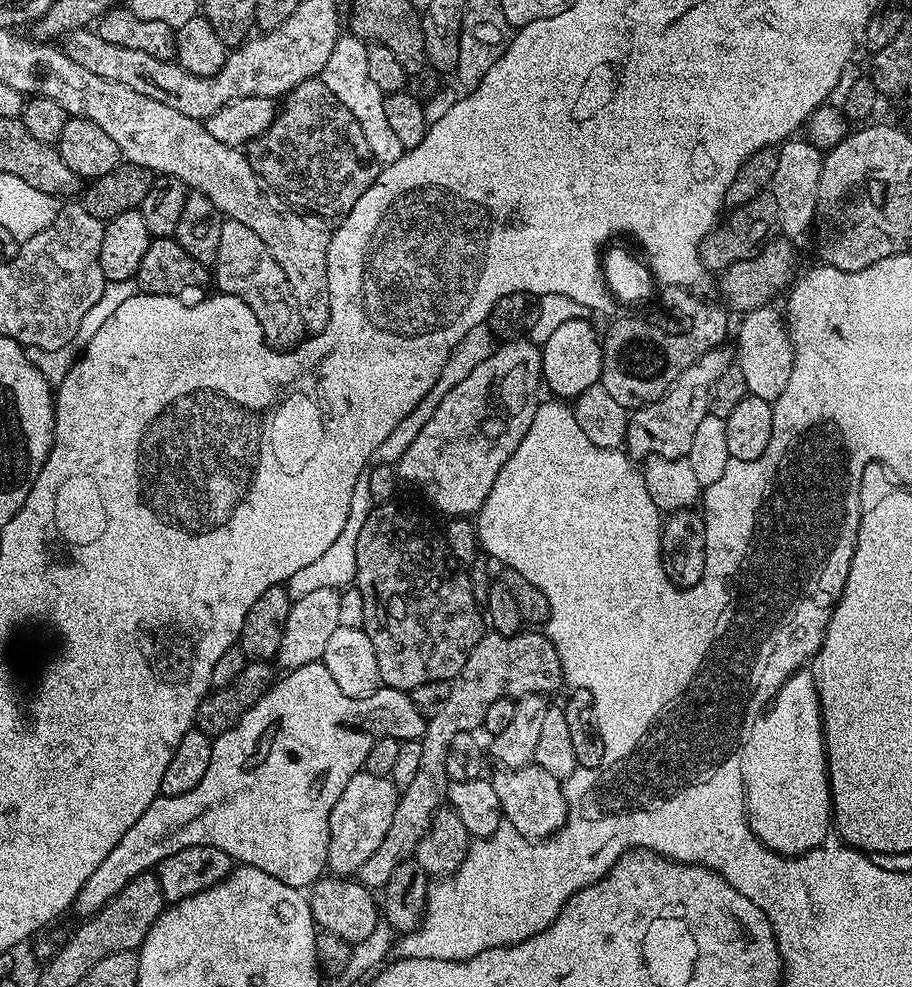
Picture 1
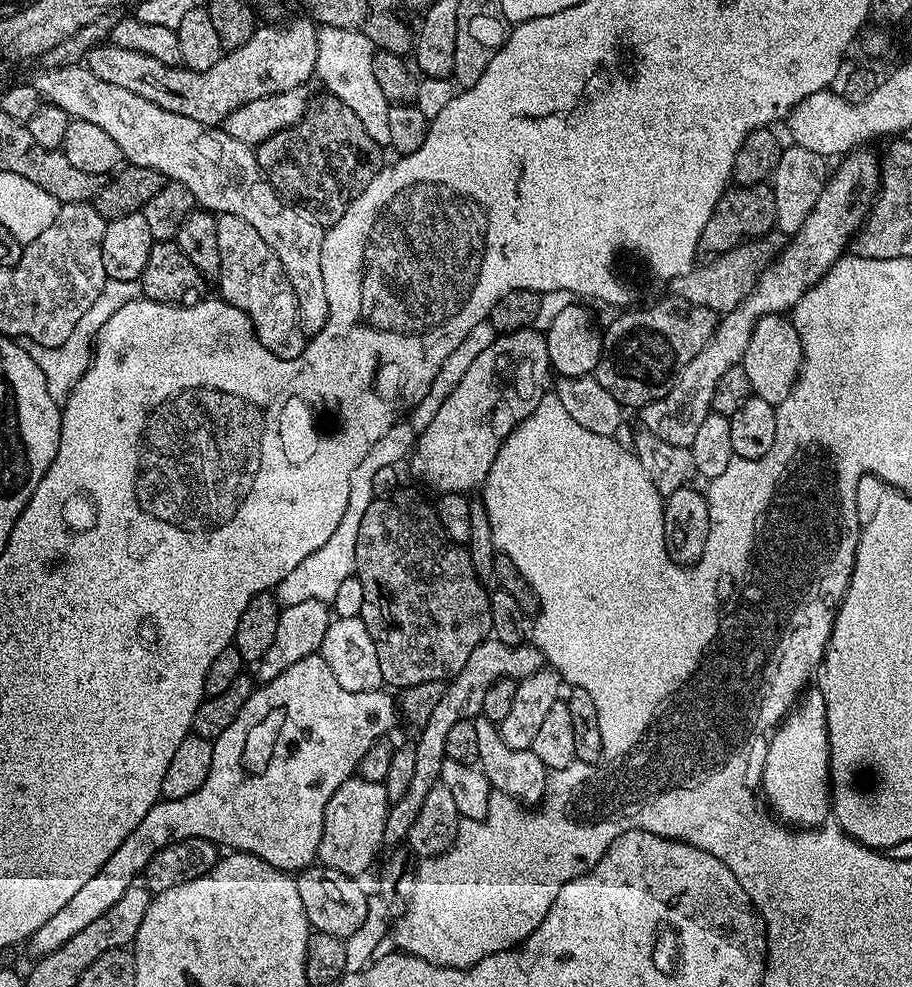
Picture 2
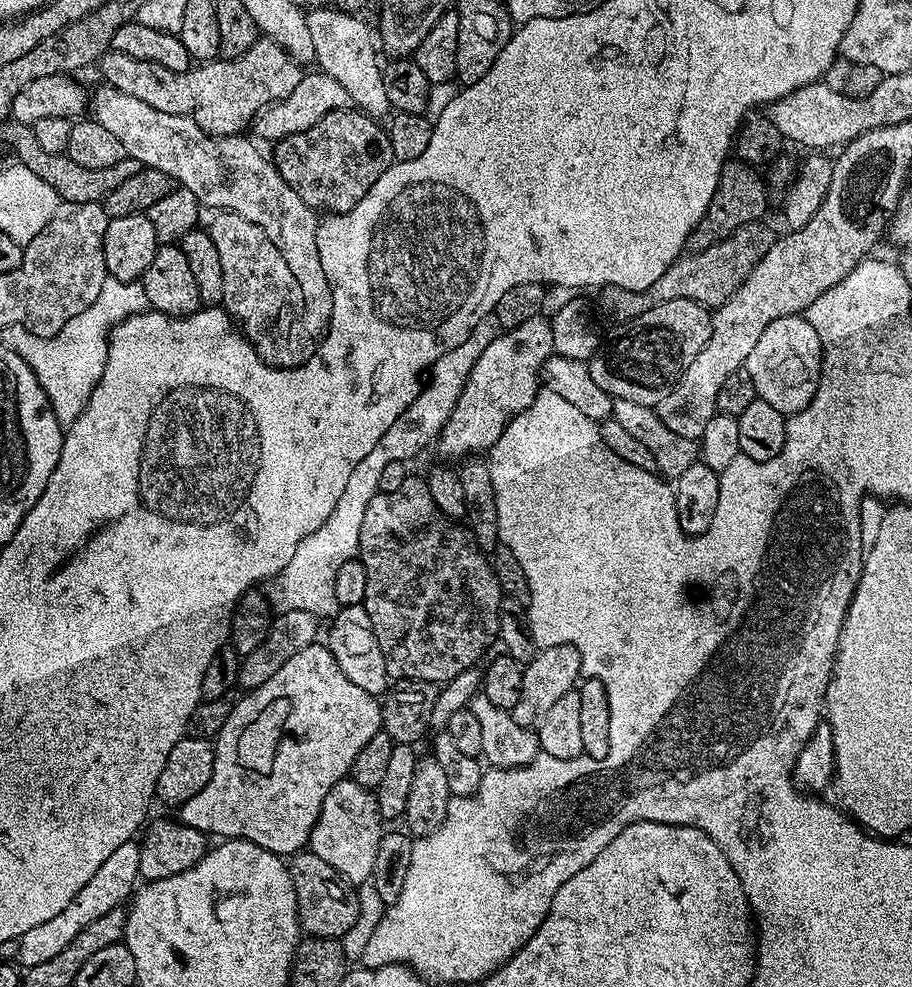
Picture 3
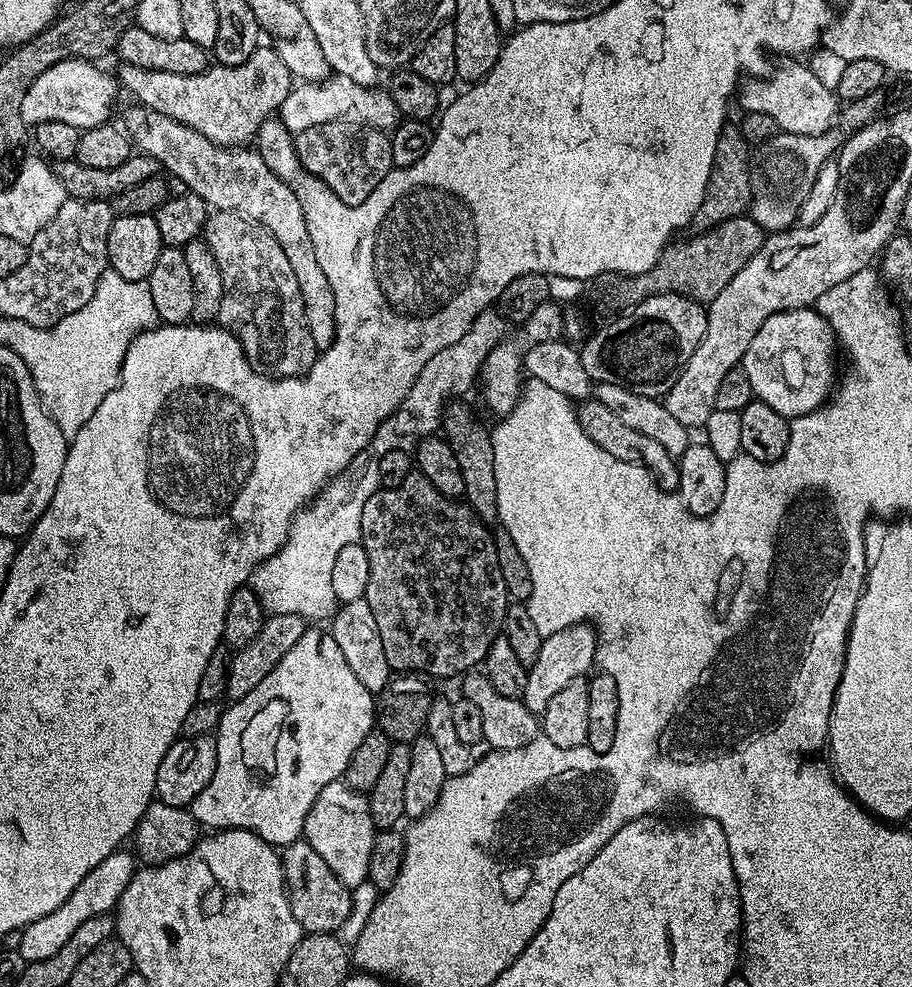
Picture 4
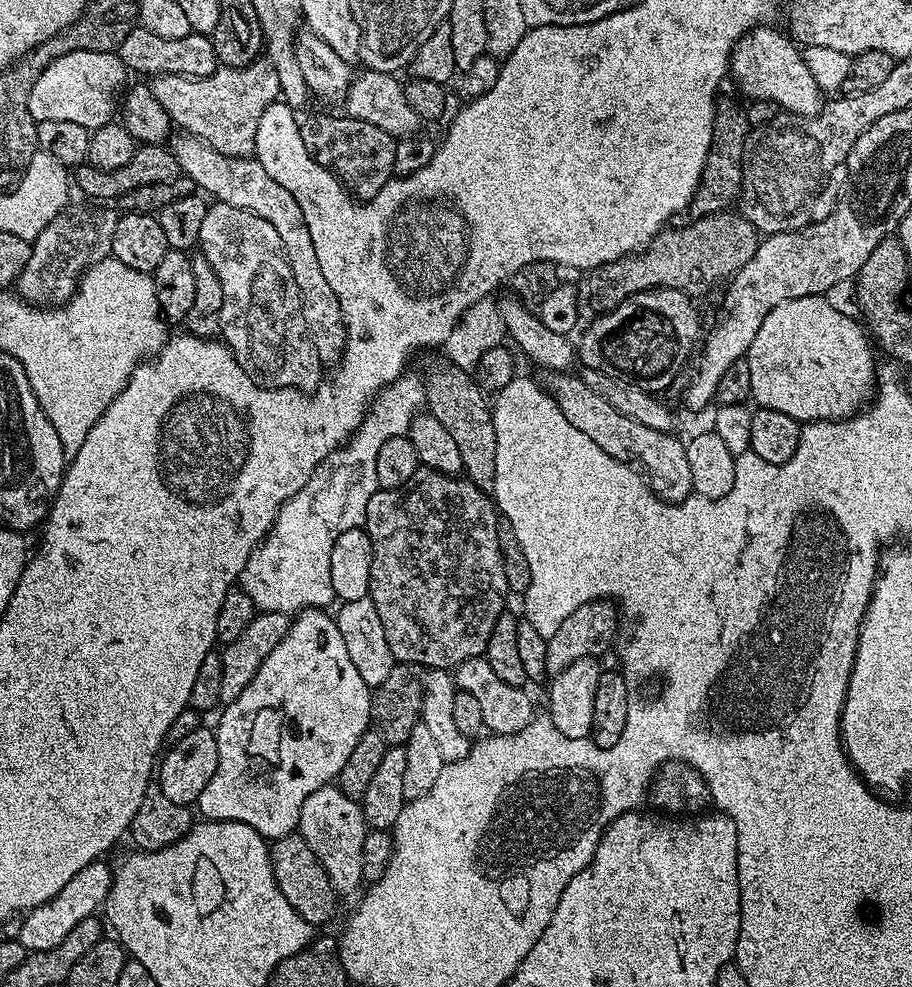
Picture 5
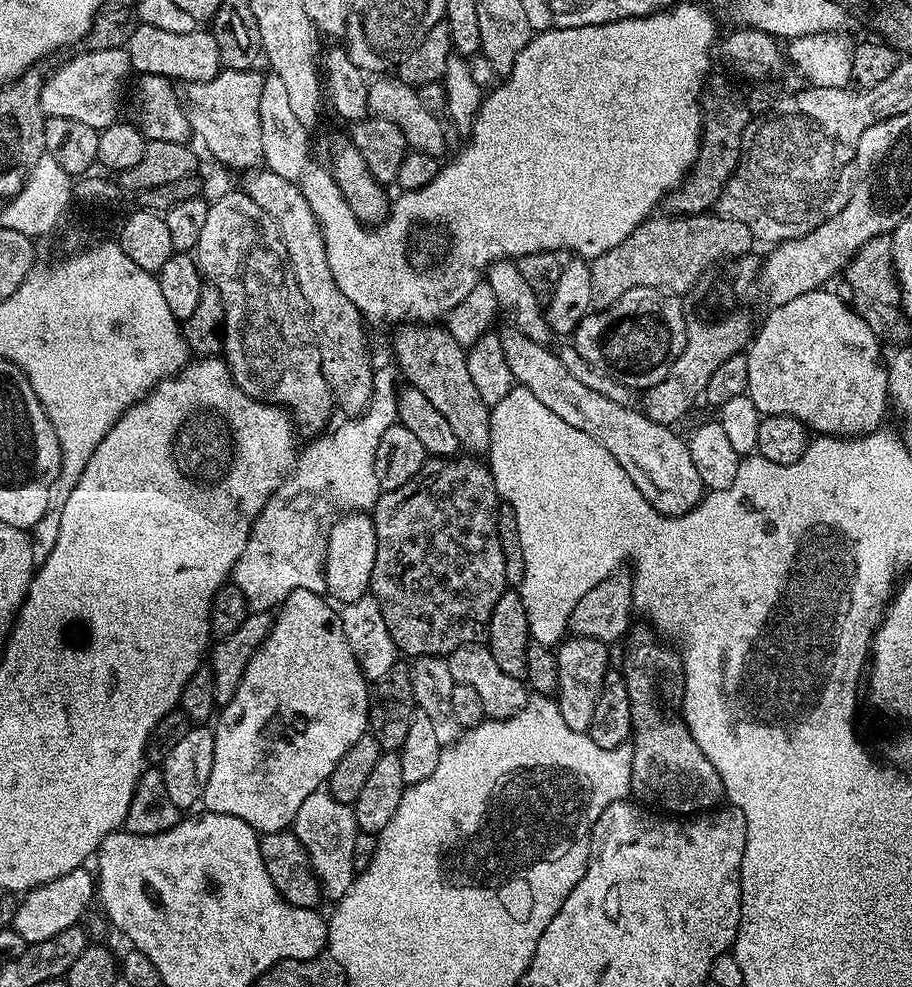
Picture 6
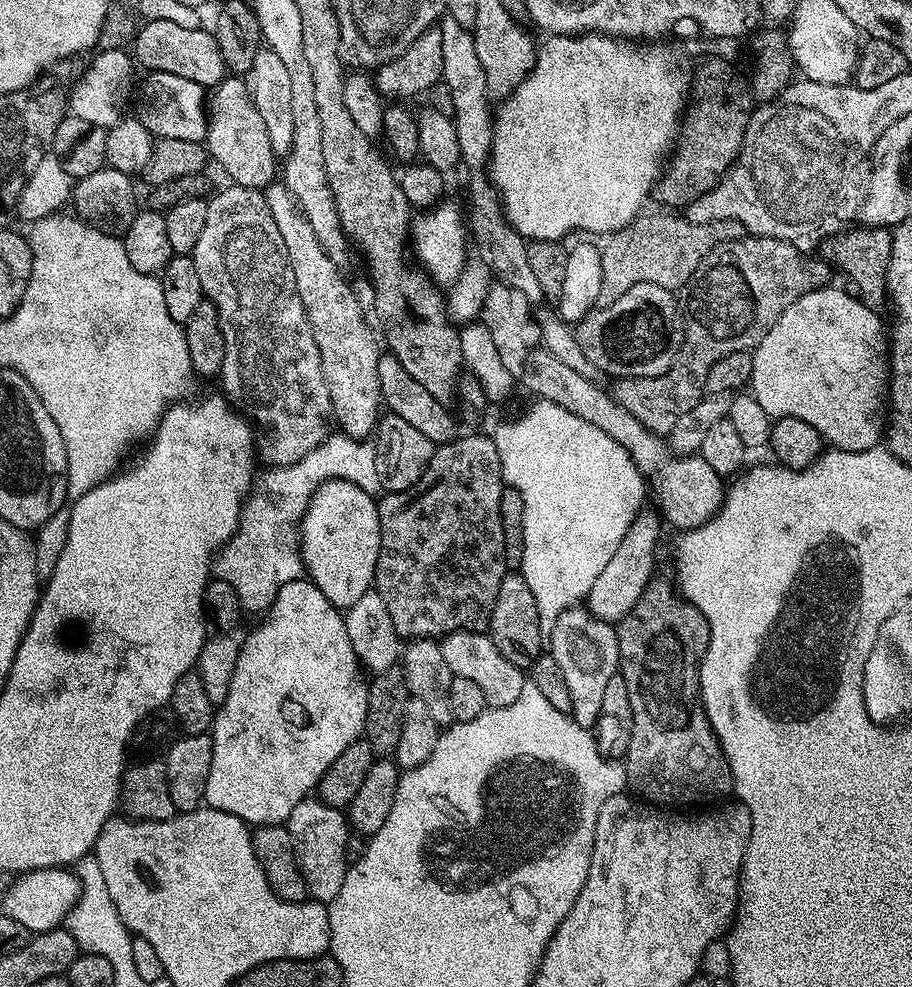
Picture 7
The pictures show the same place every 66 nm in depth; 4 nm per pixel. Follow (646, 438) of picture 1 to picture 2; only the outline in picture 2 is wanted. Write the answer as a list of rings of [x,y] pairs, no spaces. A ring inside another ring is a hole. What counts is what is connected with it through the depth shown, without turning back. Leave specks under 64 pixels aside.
[[[853,150],[839,161],[841,164],[837,168],[835,165],[814,210],[810,210],[810,218],[802,222],[779,256],[757,278],[756,285],[748,291],[748,297],[732,312],[725,312],[717,319],[714,334],[676,375],[672,389],[661,400],[639,409],[643,431],[662,438],[662,442],[691,448],[702,422],[712,412],[714,386],[718,386],[718,378],[722,378],[730,366],[743,361],[757,322],[764,316],[787,313],[845,255],[856,233],[863,228],[880,191],[881,161],[874,153],[864,151]]]

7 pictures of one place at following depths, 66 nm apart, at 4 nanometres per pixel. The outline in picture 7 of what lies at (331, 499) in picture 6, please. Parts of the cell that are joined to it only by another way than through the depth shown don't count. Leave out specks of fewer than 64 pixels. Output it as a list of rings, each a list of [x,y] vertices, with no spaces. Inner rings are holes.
[[[343,434],[329,435],[296,464],[272,466],[264,471],[255,477],[252,490],[244,501],[238,531],[216,553],[211,570],[215,579],[234,586],[241,609],[248,611],[249,608],[257,614],[270,607],[278,590],[305,575],[298,547],[298,525],[303,521],[312,496],[325,482],[345,480],[373,494],[381,491],[375,443]]]

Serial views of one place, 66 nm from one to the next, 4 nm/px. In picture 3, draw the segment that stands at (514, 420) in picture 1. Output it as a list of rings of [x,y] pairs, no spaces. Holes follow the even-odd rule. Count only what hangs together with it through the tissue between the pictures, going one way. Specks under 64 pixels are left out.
[[[543,315],[530,318],[526,322],[519,324],[517,328],[509,328],[501,331],[478,354],[478,362],[474,362],[474,370],[470,370],[470,378],[466,378],[466,386],[462,386],[462,394],[458,398],[452,413],[438,437],[440,452],[444,456],[460,456],[459,458],[468,458],[473,454],[487,453],[506,430],[506,426],[515,416],[522,414],[530,402],[534,402],[537,392],[542,385],[540,382],[540,367],[553,355],[554,334],[552,333],[552,321]]]

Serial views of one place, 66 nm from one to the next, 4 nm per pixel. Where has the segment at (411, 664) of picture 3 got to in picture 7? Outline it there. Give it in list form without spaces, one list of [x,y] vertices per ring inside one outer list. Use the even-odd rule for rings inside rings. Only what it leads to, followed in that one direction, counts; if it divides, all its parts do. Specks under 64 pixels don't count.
[[[457,435],[456,439],[433,447],[432,457],[418,482],[401,492],[389,492],[378,500],[378,522],[380,523],[380,553],[374,590],[382,598],[390,622],[394,622],[394,630],[401,638],[408,640],[427,640],[443,638],[452,632],[484,632],[490,622],[490,614],[494,610],[494,598],[498,598],[498,586],[502,586],[502,578],[506,575],[504,559],[504,535],[502,534],[502,514],[500,503],[505,490],[504,476],[500,473],[500,459],[495,439],[488,436]]]

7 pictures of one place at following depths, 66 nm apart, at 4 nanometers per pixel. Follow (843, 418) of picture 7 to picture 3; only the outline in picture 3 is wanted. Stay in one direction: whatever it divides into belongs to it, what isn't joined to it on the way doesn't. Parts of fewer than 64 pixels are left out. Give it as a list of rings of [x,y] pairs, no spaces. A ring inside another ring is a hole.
[[[803,315],[770,322],[750,350],[746,365],[757,397],[785,414],[803,410],[814,395],[813,384],[820,371],[820,343],[814,326]]]

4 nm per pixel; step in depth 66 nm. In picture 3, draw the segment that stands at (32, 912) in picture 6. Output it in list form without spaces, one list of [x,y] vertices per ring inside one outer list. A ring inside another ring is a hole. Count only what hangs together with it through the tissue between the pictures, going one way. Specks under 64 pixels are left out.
[[[139,843],[123,844],[118,852],[110,854],[110,858],[106,858],[106,862],[98,866],[98,874],[90,878],[86,886],[82,886],[76,899],[70,902],[70,906],[66,906],[66,910],[48,916],[46,922],[42,922],[42,926],[34,926],[20,936],[19,963],[24,968],[33,968],[42,962],[47,962],[48,959],[56,957],[61,950],[66,950],[66,946],[70,946],[70,942],[74,942],[74,938],[78,938],[78,934],[82,934],[82,930],[90,926],[90,922],[98,922],[102,914],[110,914],[112,908],[121,907],[122,902],[127,901],[133,891],[132,883],[137,883],[139,866]]]

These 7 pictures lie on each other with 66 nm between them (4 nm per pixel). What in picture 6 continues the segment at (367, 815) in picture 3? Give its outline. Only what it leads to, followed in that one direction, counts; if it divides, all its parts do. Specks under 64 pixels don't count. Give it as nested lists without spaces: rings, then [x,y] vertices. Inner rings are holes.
[[[317,790],[302,802],[294,818],[291,831],[306,850],[314,874],[320,883],[320,891],[329,901],[341,900],[356,878],[354,866],[354,838],[358,831],[351,804],[338,802],[327,790]]]

